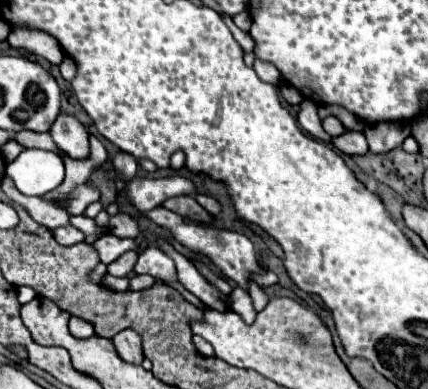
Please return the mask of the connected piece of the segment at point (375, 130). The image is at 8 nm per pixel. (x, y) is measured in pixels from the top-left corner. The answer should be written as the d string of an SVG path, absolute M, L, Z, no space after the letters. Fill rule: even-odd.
M382 123L382 125L366 125L364 135L368 139L372 153L388 153L402 145L402 141L410 135L410 123Z

